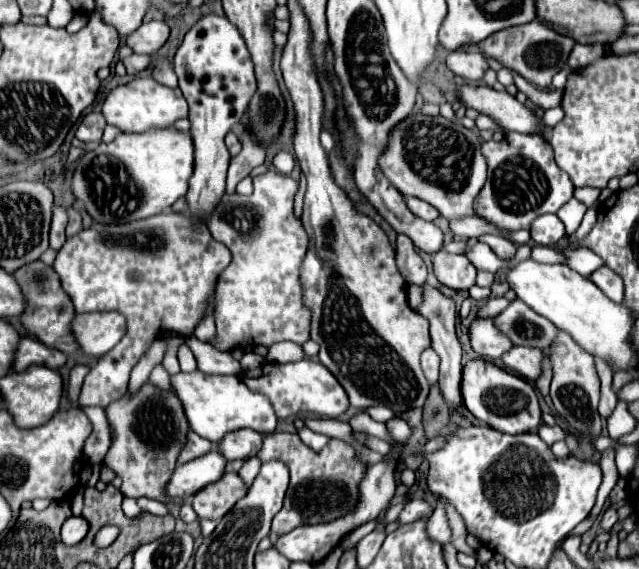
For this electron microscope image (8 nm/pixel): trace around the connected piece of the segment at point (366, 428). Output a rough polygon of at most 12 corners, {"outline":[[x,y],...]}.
{"outline":[[358,413],[350,419],[354,431],[395,443],[385,423],[373,420],[367,413]]}

